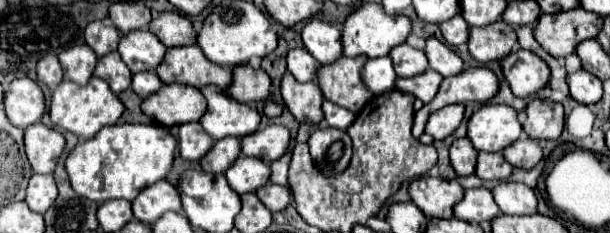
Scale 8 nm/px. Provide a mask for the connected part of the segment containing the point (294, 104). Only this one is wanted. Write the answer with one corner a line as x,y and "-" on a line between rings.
290,72
282,76
282,100
298,122
314,122
320,126
324,120
322,92
316,82
298,82

